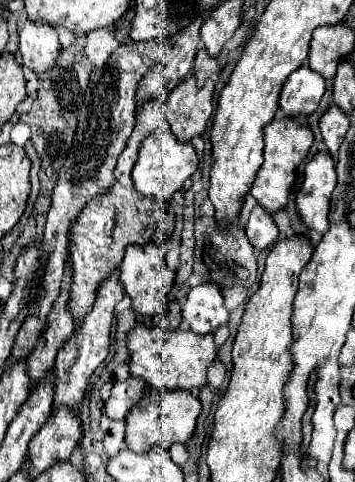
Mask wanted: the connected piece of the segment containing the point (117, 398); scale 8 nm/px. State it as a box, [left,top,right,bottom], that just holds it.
[103,377,145,419]

